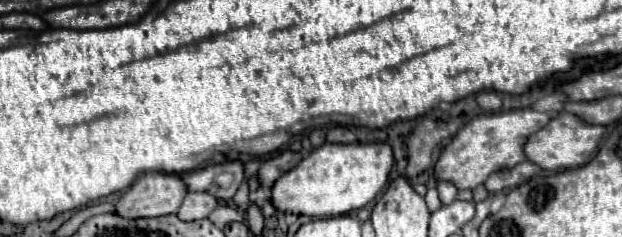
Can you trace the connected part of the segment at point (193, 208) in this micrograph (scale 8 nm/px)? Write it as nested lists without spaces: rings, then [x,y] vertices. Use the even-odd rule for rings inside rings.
[[[187,193],[183,199],[177,217],[183,221],[195,221],[195,219],[205,219],[209,213],[217,207],[217,199],[209,193]]]

